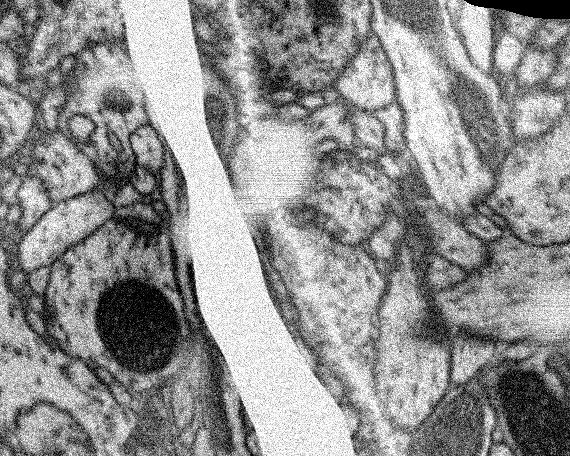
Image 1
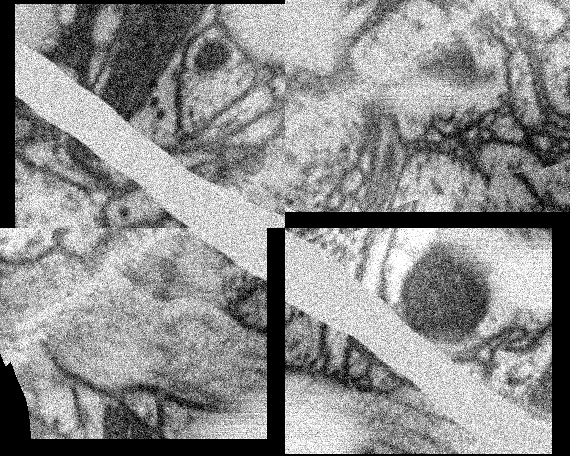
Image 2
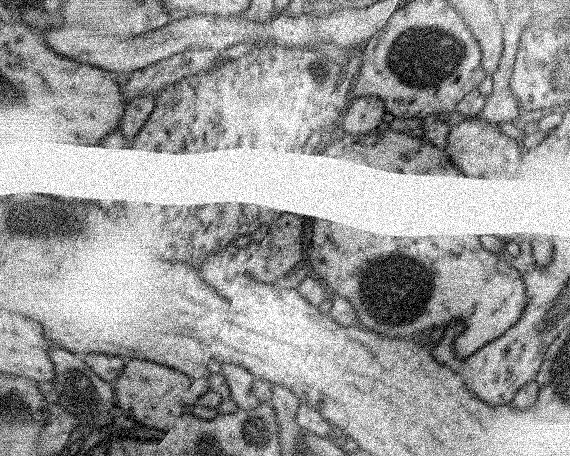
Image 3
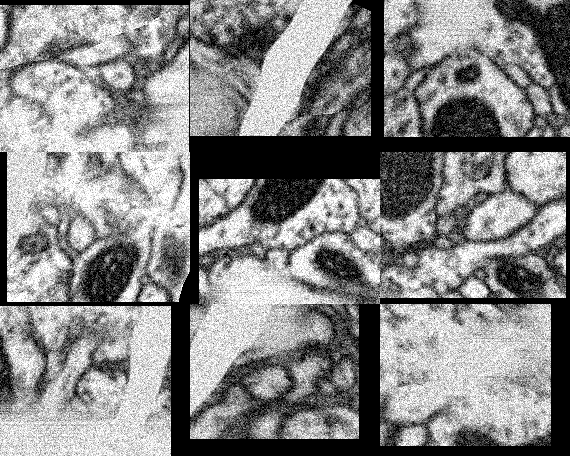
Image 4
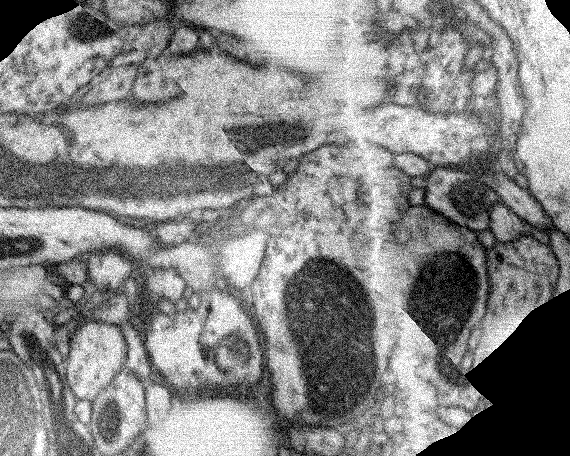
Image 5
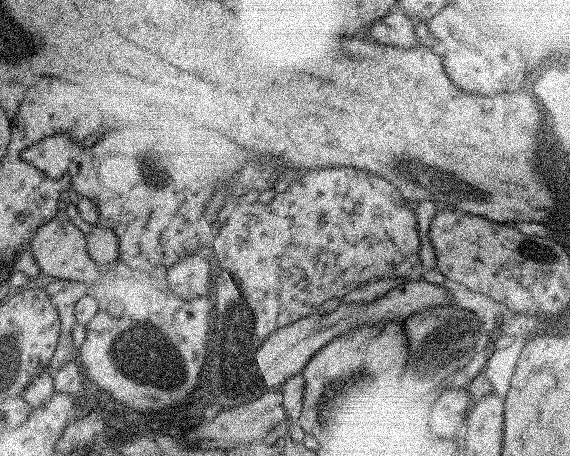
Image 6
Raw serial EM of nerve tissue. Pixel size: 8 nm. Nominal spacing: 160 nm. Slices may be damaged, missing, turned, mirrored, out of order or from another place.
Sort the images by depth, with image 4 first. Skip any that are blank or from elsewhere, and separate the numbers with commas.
4, 5, 6, 3, 2, 1

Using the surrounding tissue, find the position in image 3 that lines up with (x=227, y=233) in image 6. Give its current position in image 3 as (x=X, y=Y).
(x=321, y=137)

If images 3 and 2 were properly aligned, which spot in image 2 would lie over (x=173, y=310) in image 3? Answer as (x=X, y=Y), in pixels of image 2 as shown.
(x=242, y=350)

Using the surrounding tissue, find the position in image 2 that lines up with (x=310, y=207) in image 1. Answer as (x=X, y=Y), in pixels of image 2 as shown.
(x=303, y=179)

